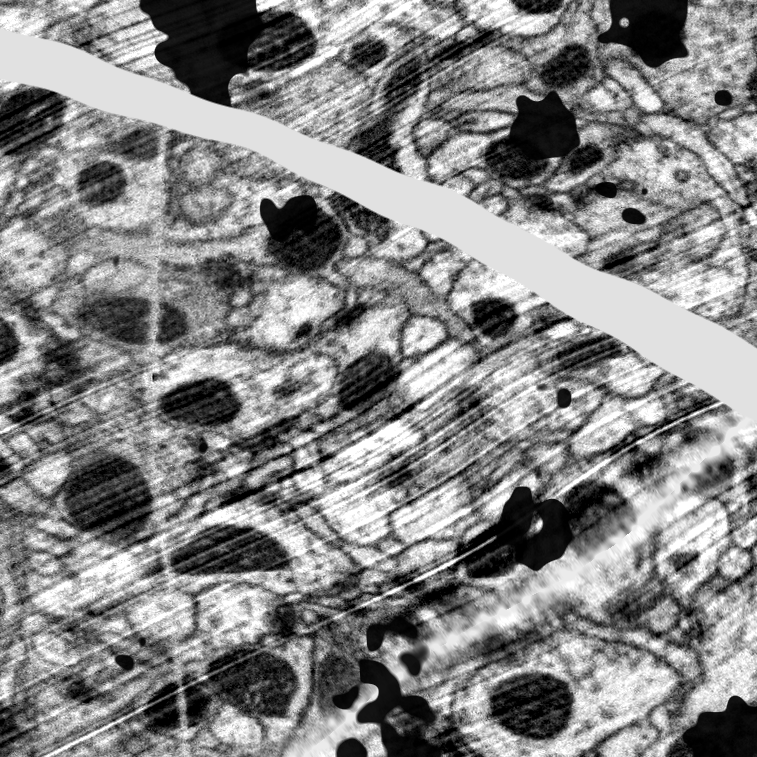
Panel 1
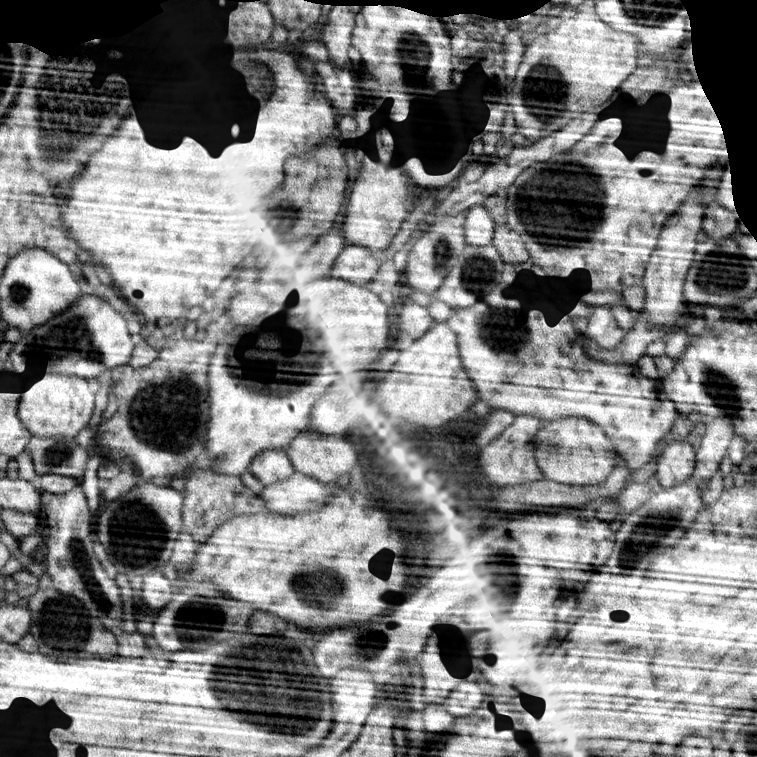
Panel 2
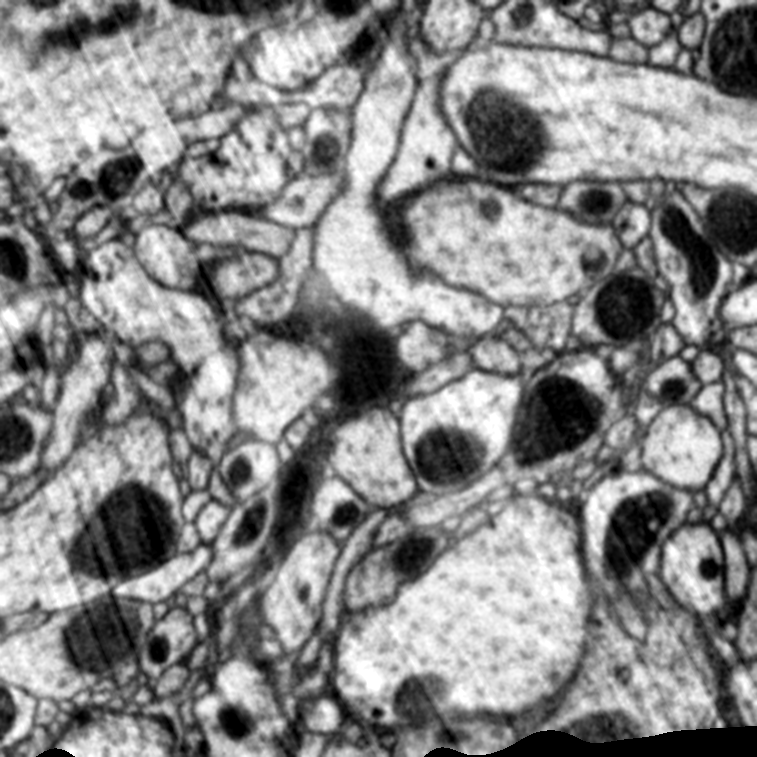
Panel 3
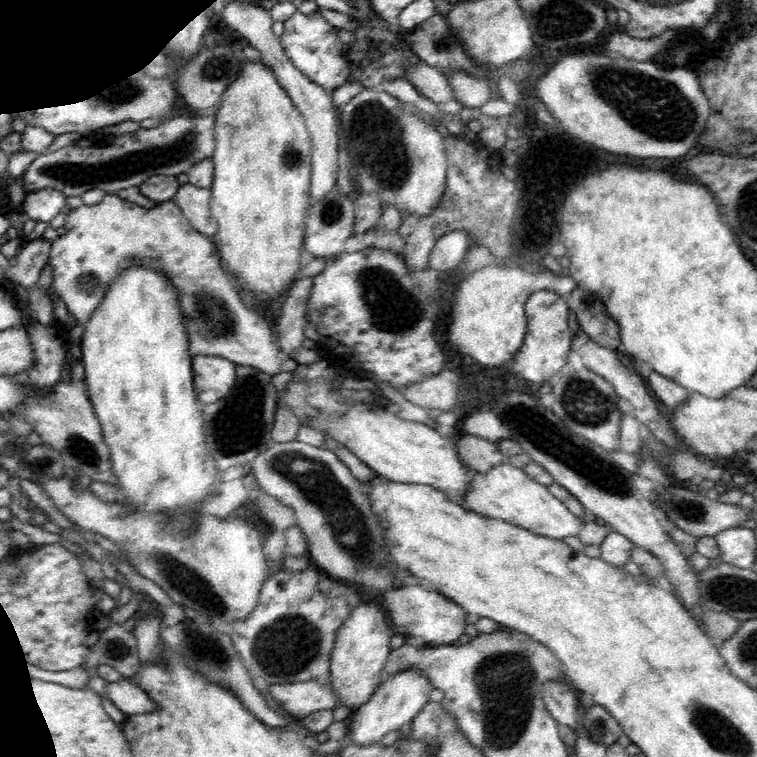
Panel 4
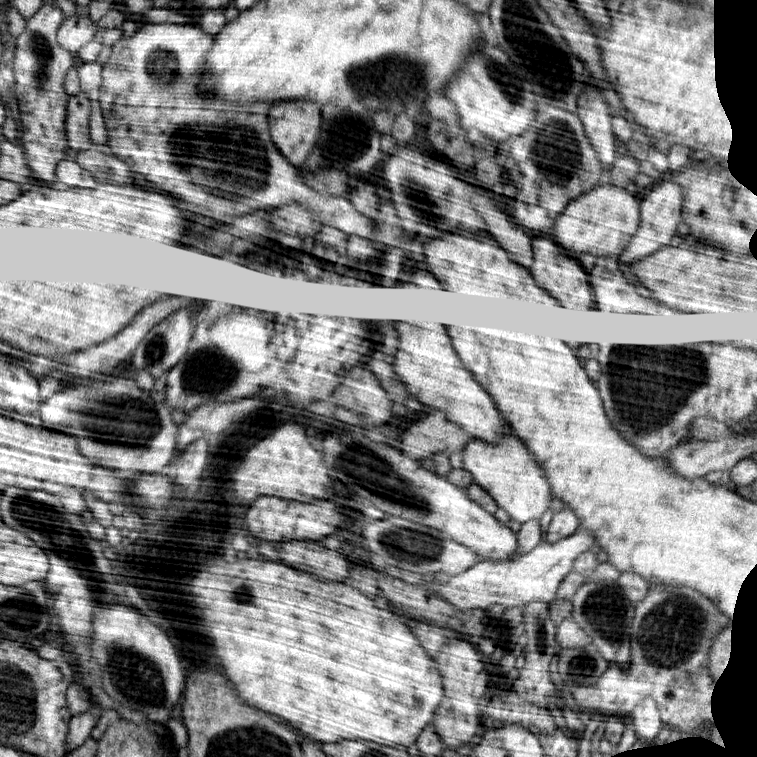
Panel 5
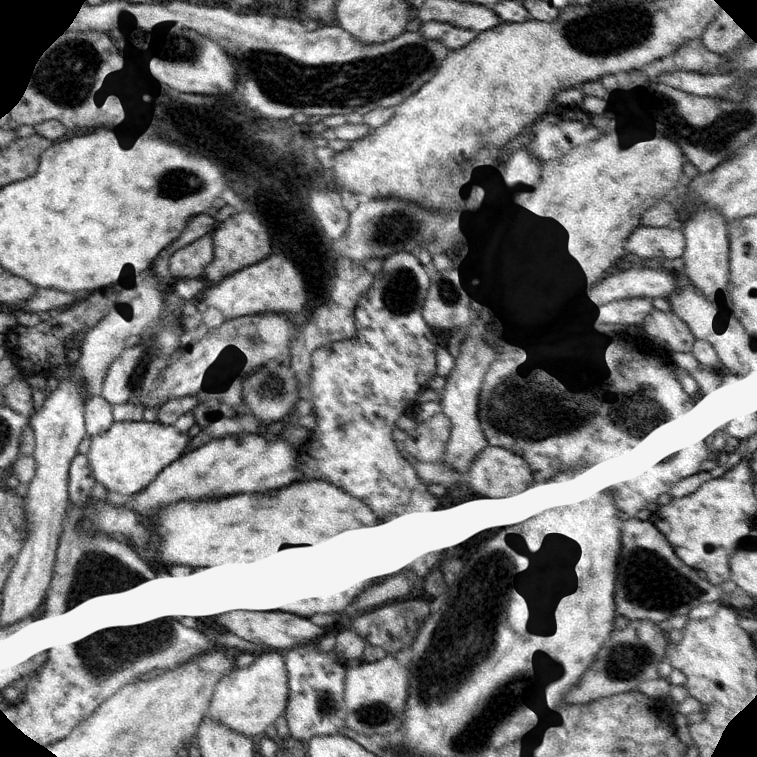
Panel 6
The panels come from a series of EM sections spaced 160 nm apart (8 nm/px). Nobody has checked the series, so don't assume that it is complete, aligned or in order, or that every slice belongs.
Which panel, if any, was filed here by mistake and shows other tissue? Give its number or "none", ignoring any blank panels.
1

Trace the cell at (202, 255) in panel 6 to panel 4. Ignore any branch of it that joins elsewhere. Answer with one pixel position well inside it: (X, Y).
(592, 314)

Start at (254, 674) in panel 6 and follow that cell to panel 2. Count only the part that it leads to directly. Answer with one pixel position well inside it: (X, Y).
(572, 451)

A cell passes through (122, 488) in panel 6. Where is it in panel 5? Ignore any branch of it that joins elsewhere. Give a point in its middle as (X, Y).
(505, 470)

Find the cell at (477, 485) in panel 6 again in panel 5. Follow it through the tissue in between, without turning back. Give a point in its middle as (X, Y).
(293, 127)

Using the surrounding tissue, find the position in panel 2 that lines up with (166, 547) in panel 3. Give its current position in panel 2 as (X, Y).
(533, 194)

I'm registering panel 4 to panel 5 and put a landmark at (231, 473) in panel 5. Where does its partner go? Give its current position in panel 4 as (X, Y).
(491, 285)

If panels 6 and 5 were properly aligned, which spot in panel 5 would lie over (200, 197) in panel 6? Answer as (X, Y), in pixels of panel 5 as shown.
(260, 581)

